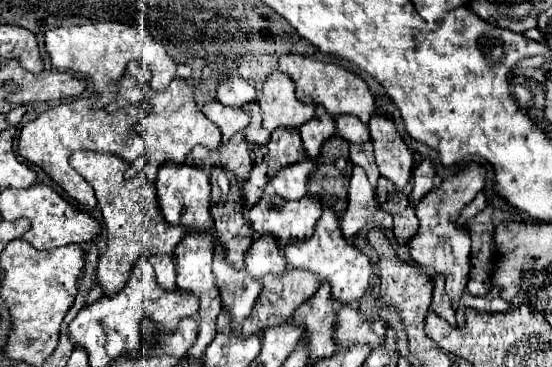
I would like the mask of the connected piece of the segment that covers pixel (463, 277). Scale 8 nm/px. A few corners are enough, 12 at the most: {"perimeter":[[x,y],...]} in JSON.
{"perimeter":[[470,163],[416,203],[414,261],[446,275],[454,309],[470,271],[462,209],[484,187]]}

